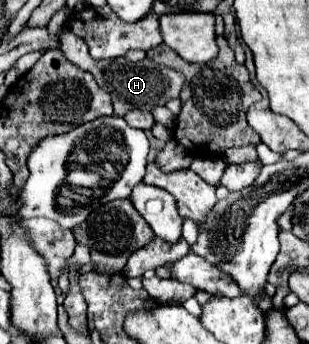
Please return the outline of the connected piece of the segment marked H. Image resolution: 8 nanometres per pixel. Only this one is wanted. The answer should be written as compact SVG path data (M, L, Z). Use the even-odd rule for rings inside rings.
M62 31L60 37L58 37L58 43L60 43L60 51L62 55L82 67L84 71L90 71L96 79L96 83L102 87L102 91L106 91L110 97L112 97L112 103L114 103L114 115L124 115L126 111L130 111L130 107L156 107L156 105L164 105L166 101L170 99L176 99L180 89L182 89L182 73L174 71L174 69L168 69L168 67L162 67L158 63L150 63L150 59L144 59L140 63L128 63L124 57L118 57L118 59L92 59L90 53L88 53L88 47L86 43L74 35L72 31Z

